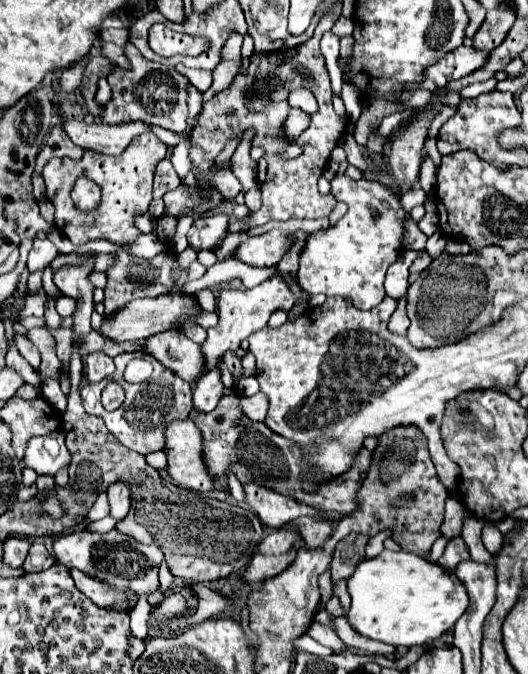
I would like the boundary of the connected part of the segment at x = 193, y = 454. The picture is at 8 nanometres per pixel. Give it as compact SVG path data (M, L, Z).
M174 421L174 425L166 427L166 443L168 447L164 449L168 455L167 473L172 479L172 483L196 493L206 493L214 489L214 477L210 475L206 463L204 463L204 441L200 429L194 425L194 421Z

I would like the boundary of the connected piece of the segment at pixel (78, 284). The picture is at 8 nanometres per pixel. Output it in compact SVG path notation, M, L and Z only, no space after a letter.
M94 257L76 265L64 265L54 273L54 283L56 287L66 295L66 297L76 297L78 305L74 311L74 333L86 335L92 331L90 327L90 315L94 311L92 303L92 291L94 285L90 283L90 273L94 271Z

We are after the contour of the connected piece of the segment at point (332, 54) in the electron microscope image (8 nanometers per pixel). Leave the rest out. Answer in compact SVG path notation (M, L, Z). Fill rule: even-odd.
M326 31L322 41L320 41L320 49L322 49L322 55L326 59L326 69L328 69L328 75L332 79L332 93L340 97L340 89L342 89L342 71L338 67L338 53L340 53L340 39L332 33L332 31Z

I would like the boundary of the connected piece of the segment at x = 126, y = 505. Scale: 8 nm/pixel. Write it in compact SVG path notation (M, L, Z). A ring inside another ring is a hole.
M118 479L108 489L108 501L110 501L110 515L112 517L126 517L130 509L132 491L130 485L124 479Z

